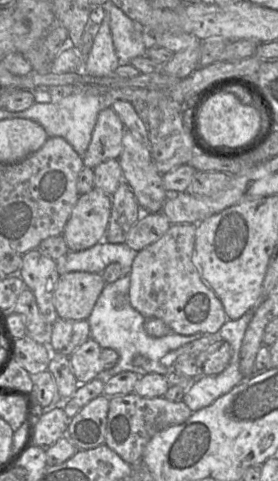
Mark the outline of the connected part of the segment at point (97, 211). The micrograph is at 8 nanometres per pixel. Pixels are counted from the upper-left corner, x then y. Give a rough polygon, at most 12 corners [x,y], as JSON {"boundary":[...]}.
{"boundary":[[80,195],[62,236],[69,251],[106,235],[112,197]]}

